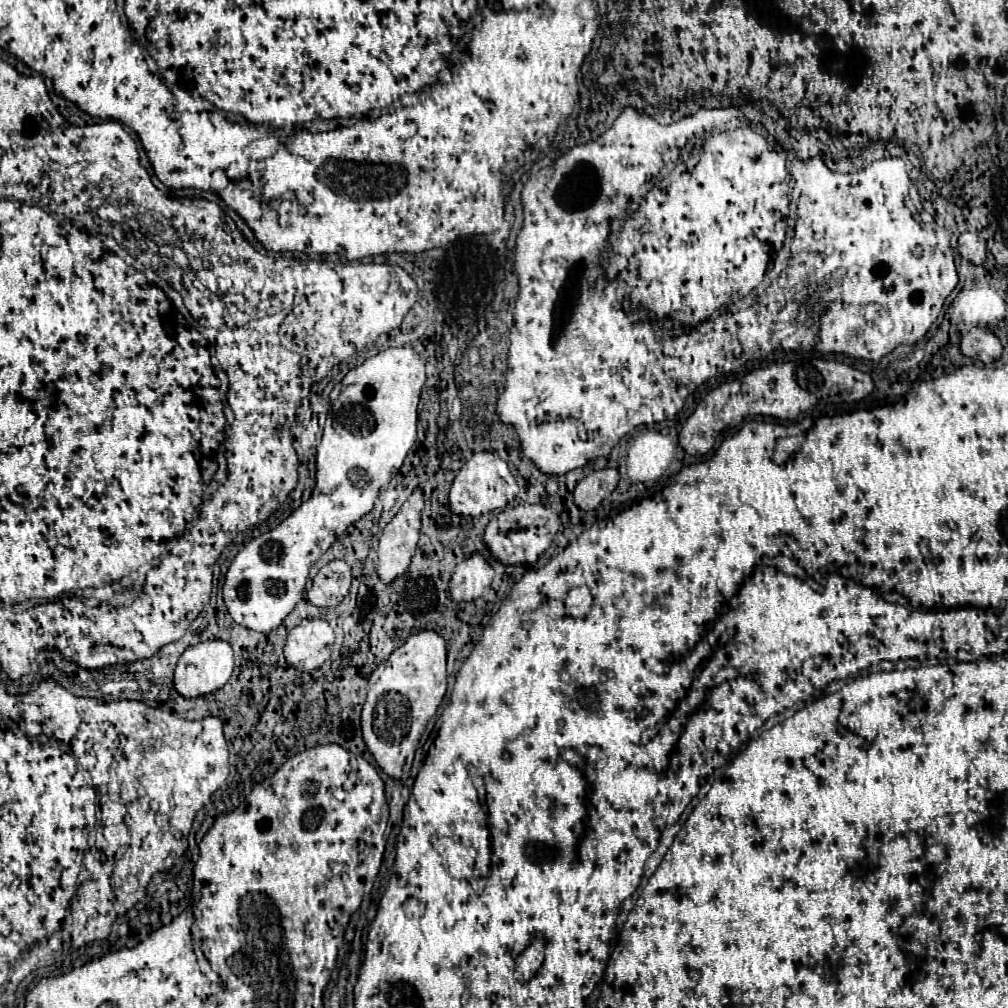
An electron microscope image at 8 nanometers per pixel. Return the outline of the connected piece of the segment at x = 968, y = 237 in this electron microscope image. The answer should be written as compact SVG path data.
M962 233L958 237L958 253L974 265L982 265L986 259L986 241L976 233Z

